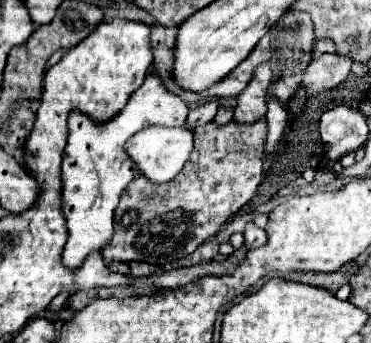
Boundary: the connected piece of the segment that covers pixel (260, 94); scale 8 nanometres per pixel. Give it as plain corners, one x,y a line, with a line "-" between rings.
267,63
255,69
251,83
237,97
237,107
235,107
233,119
237,119
239,123
253,123
265,115
265,111
267,111
267,107
265,107
267,87
269,87
271,79
273,79
273,73
271,73

